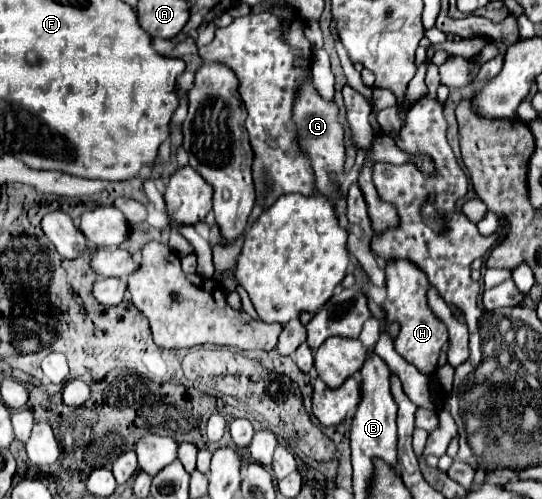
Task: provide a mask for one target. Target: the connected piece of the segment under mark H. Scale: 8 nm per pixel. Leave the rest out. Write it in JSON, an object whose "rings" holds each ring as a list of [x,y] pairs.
{"rings":[[[393,261],[393,265],[385,267],[385,273],[387,273],[387,299],[383,303],[383,309],[387,311],[387,323],[393,321],[401,323],[401,331],[395,337],[395,351],[405,361],[415,365],[421,373],[433,375],[437,373],[439,367],[441,347],[447,343],[447,327],[427,305],[429,281],[425,273],[419,273],[415,265],[409,265],[409,261]]]}

